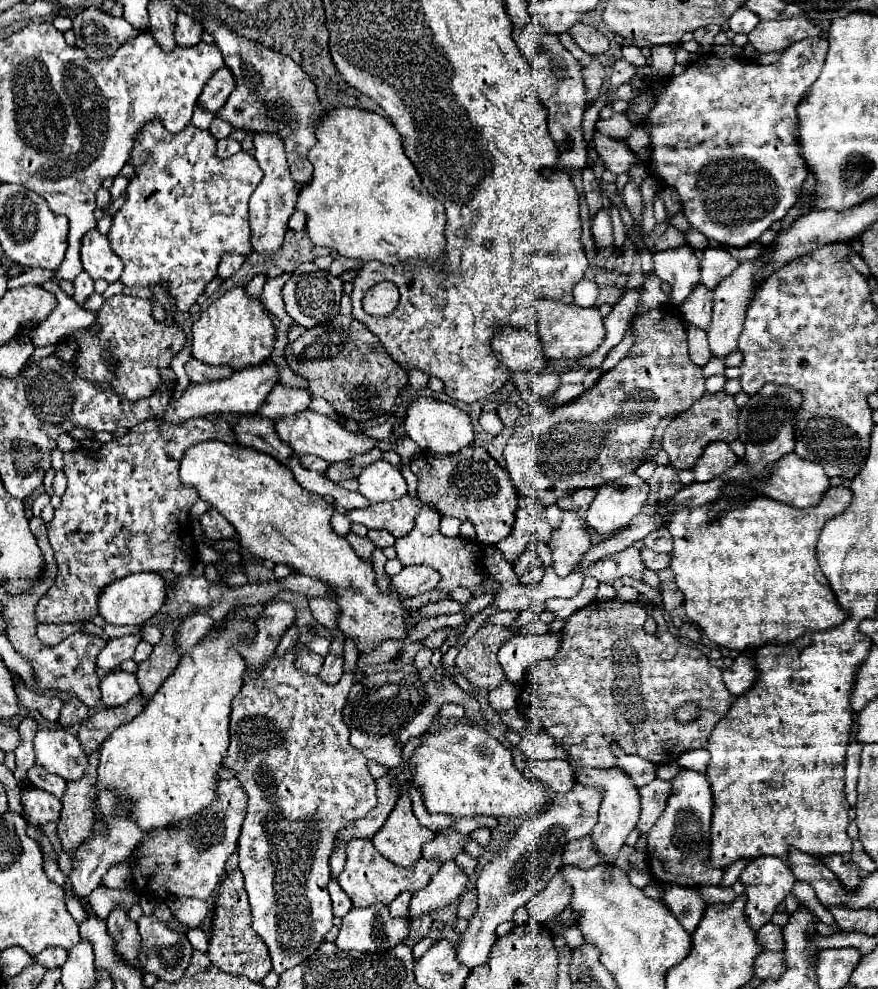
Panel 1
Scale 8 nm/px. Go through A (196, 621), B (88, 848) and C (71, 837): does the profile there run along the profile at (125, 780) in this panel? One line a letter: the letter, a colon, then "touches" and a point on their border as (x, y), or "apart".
A: touches (200, 640)
B: touches (126, 809)
C: touches (96, 772)

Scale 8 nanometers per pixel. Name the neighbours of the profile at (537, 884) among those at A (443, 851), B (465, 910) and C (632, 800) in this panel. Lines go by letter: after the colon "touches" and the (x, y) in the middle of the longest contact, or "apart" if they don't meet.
A: apart
B: touches (477, 904)
C: touches (600, 802)

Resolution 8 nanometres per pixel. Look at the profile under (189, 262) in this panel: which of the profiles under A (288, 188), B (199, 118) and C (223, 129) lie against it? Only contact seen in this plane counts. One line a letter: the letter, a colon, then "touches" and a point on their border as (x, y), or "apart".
A: touches (248, 202)
B: touches (198, 127)
C: touches (212, 135)

